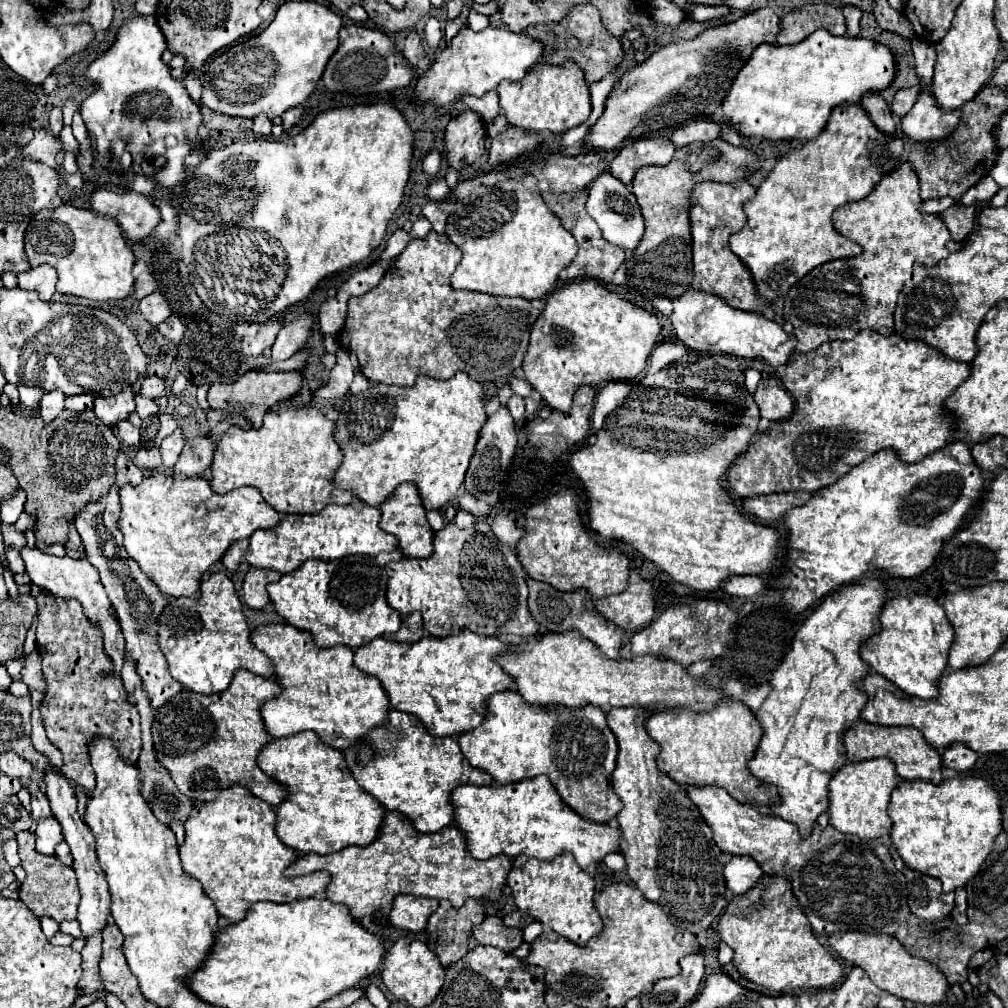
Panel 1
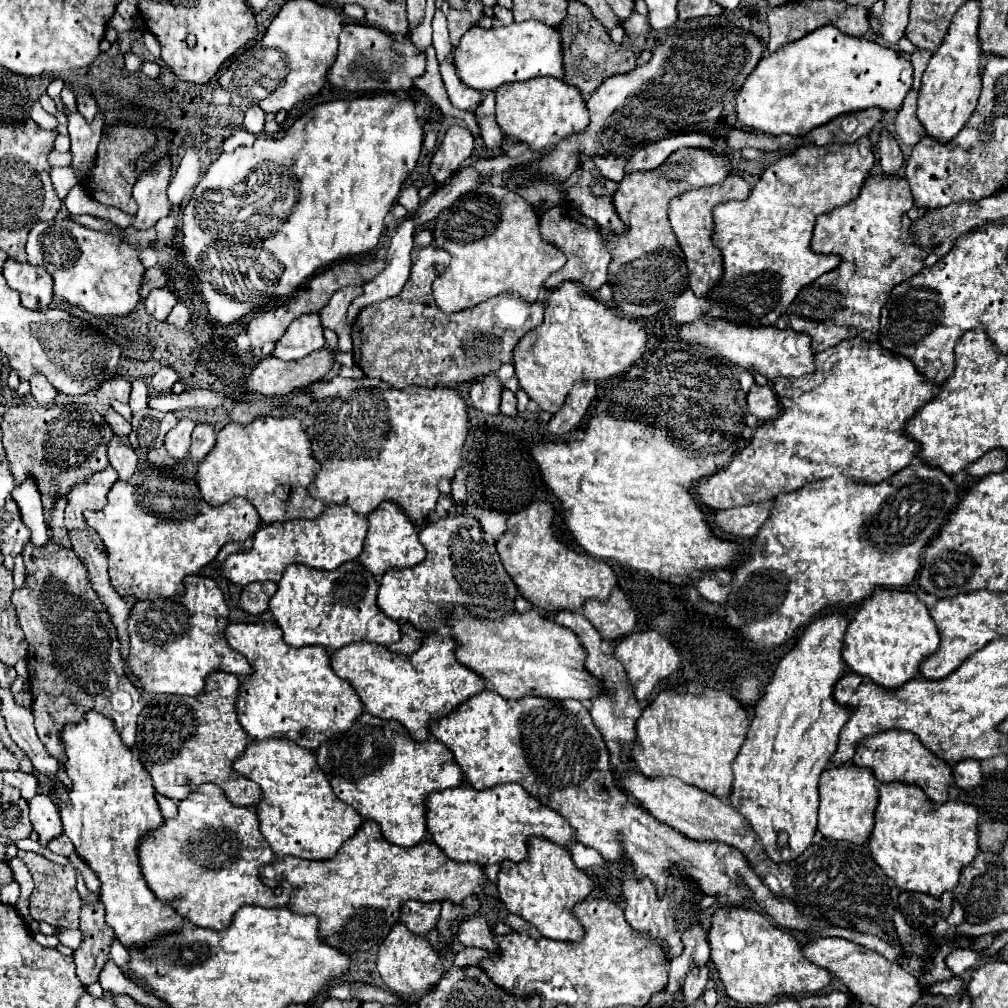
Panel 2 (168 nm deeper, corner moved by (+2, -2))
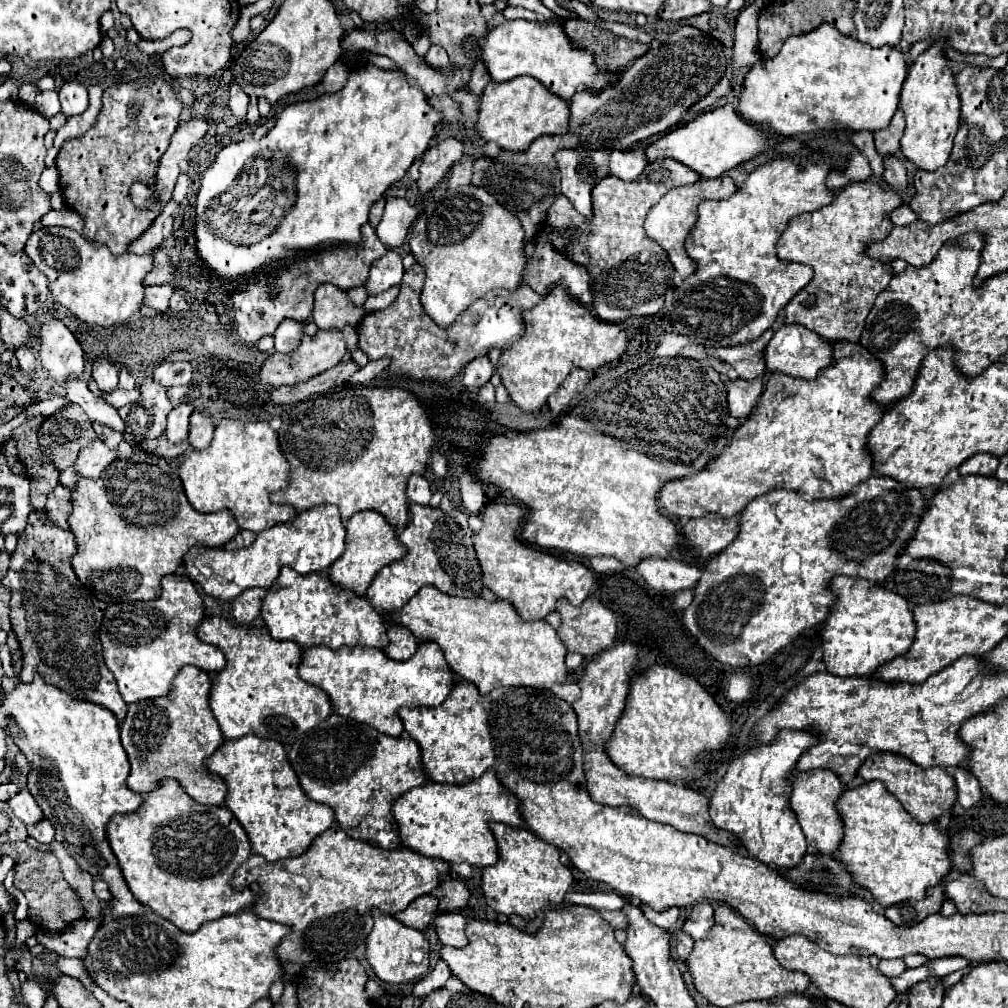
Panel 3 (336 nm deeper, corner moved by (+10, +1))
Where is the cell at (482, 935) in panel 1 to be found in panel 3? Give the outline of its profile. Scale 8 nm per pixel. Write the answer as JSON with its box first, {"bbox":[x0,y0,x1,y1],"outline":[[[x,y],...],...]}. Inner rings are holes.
{"bbox":[434,913,468,947],"outline":[[[440,913],[434,921],[436,933],[444,945],[450,947],[464,947],[468,945],[466,937],[466,919],[460,913]]]}

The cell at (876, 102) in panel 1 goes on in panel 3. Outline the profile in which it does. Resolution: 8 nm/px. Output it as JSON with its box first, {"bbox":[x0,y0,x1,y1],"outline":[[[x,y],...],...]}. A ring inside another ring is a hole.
{"bbox":[882,155,908,191],"outline":[[[882,155],[882,161],[884,161],[884,181],[902,191],[908,187],[908,173],[906,173],[906,167],[904,167],[904,159],[900,159],[898,155]]]}

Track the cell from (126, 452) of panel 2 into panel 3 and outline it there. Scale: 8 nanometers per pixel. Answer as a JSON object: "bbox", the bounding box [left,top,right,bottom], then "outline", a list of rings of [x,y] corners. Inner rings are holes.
{"bbox":[94,423,122,451],"outline":[[[94,423],[94,431],[96,431],[98,439],[102,439],[108,449],[112,449],[112,451],[118,449],[118,445],[120,445],[120,441],[122,441],[122,435],[120,435],[118,431],[106,429],[104,425],[98,425],[98,423]]]}

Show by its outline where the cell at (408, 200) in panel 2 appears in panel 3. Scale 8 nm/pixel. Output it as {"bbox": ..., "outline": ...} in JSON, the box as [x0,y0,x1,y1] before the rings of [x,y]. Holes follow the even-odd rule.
{"bbox":[376,196,432,247],"outline":[[[429,196],[424,199],[421,204],[414,206],[410,205],[406,199],[400,199],[400,197],[388,197],[386,199],[386,211],[384,211],[384,217],[380,221],[380,225],[376,227],[376,233],[380,237],[380,241],[388,247],[402,247],[404,239],[406,239],[406,233],[410,229],[410,225],[414,223],[416,219],[416,211],[414,207],[420,207],[421,211],[426,204],[432,201],[432,197]]]}

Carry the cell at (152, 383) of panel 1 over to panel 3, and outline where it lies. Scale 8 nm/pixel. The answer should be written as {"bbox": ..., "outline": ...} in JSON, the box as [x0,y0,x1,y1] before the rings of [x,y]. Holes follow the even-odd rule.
{"bbox":[152,361,192,385],"outline":[[[166,361],[154,367],[152,379],[160,385],[188,385],[192,379],[192,367],[190,363]]]}

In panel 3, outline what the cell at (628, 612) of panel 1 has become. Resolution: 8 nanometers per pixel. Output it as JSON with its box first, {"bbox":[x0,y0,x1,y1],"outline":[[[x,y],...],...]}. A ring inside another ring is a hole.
{"bbox":[556,597,616,659],"outline":[[[590,597],[582,605],[574,607],[568,599],[560,599],[556,611],[562,617],[562,623],[560,623],[560,627],[556,631],[558,631],[558,637],[564,641],[568,651],[580,653],[586,659],[592,659],[598,653],[602,653],[604,649],[612,647],[612,643],[616,639],[616,615],[606,603]]]}

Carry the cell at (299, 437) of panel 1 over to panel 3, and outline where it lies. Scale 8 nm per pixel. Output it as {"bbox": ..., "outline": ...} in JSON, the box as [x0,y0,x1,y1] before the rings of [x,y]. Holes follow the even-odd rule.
{"bbox":[180,419,298,531],"outline":[[[222,419],[214,439],[204,451],[190,451],[180,465],[180,479],[188,501],[200,513],[230,509],[240,529],[262,531],[276,523],[292,521],[298,511],[290,505],[270,501],[270,493],[280,491],[290,481],[290,465],[280,449],[278,433],[266,421]]]}

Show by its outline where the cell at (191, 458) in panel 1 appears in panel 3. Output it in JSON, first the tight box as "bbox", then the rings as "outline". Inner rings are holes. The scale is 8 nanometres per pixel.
{"bbox":[188,411,214,449],"outline":[[[194,411],[190,417],[190,435],[188,435],[192,449],[206,449],[212,441],[212,433],[214,433],[214,425],[210,423],[210,419]]]}

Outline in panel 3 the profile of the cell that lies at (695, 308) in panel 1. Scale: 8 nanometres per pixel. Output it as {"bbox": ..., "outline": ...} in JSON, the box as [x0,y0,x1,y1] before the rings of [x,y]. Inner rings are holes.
{"bbox":[762,325,832,379],"outline":[[[784,325],[778,331],[774,331],[770,343],[762,351],[762,359],[766,363],[766,369],[772,373],[778,371],[790,377],[814,379],[820,369],[832,363],[832,345],[828,341],[822,341],[816,333],[808,331],[802,325]]]}

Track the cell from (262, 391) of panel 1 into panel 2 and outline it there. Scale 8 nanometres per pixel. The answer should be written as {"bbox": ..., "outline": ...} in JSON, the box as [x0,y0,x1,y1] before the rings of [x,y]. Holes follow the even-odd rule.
{"bbox":[248,346,334,394],"outline":[[[326,346],[308,354],[302,360],[282,362],[274,356],[264,358],[254,370],[248,380],[248,390],[258,394],[290,394],[302,386],[322,380],[334,366],[334,348]]]}

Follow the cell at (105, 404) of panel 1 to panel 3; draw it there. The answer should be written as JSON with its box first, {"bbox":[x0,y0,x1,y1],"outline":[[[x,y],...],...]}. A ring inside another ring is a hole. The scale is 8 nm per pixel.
{"bbox":[92,359,118,393],"outline":[[[98,359],[94,363],[92,377],[98,383],[98,389],[104,393],[112,393],[118,387],[118,369],[112,363],[108,363],[106,359]]]}

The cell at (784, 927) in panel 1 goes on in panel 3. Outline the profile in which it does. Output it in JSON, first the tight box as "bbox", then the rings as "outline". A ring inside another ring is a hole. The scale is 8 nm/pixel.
{"bbox":[688,905,810,1007],"outline":[[[728,905],[714,909],[714,927],[706,939],[696,941],[688,957],[688,967],[696,989],[716,1007],[730,1007],[742,1001],[762,1001],[788,993],[804,993],[810,985],[810,977],[806,973],[782,967],[774,957],[774,947],[766,935],[758,933]]]}

